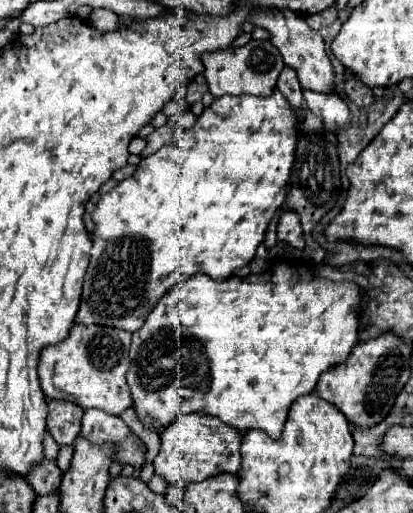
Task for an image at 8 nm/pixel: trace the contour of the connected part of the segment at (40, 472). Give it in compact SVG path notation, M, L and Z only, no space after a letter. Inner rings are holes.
M48 458L34 464L28 472L28 480L34 486L36 494L48 494L48 490L52 490L52 486L60 486L60 480L62 480L60 476L62 476L62 472L56 466L56 460L48 460Z

